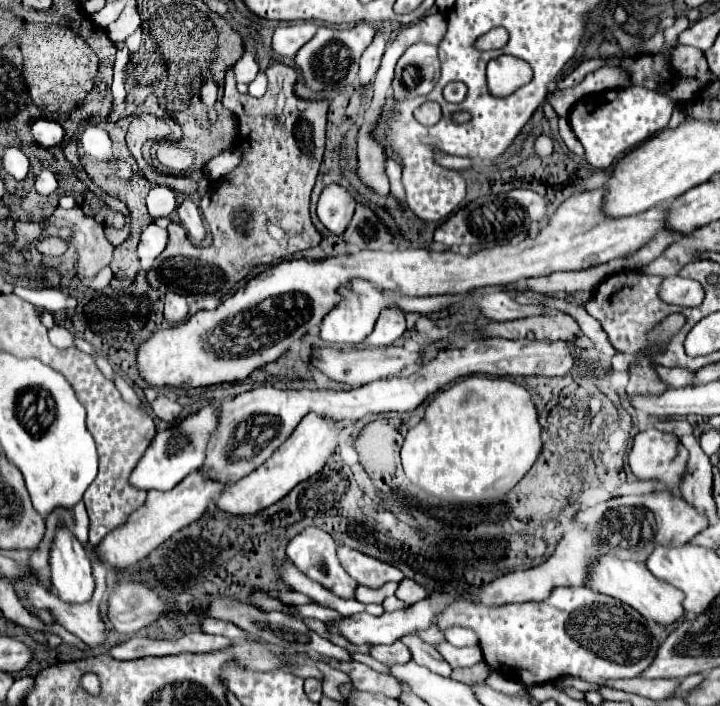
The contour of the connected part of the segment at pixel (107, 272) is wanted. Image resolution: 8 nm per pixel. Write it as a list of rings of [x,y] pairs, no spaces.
[[[106,266],[100,270],[95,279],[89,283],[89,288],[94,291],[100,291],[109,285],[112,278],[113,272],[110,266]]]

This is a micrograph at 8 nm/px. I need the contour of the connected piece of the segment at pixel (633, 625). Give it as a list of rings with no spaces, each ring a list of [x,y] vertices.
[[[554,587],[550,597],[542,603],[516,603],[504,605],[496,609],[488,609],[484,605],[472,603],[470,595],[456,592],[456,601],[438,617],[438,629],[446,633],[450,627],[468,627],[478,635],[480,649],[484,653],[484,661],[498,673],[522,681],[524,685],[552,683],[562,675],[580,677],[592,685],[604,685],[614,679],[634,679],[640,677],[654,661],[658,651],[658,641],[650,633],[648,621],[636,613],[630,605],[616,601],[608,595],[594,593],[588,587]]]

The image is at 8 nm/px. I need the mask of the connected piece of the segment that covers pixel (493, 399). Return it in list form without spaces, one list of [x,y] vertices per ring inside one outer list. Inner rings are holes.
[[[472,375],[440,393],[426,407],[424,419],[412,427],[402,445],[402,467],[406,477],[428,495],[446,501],[484,501],[508,493],[534,465],[542,449],[542,429],[530,393],[506,379]]]

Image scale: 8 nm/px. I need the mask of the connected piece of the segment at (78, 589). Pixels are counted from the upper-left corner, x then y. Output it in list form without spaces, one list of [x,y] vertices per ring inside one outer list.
[[[58,523],[50,545],[50,581],[54,593],[68,603],[84,603],[94,591],[90,559],[64,523]]]

